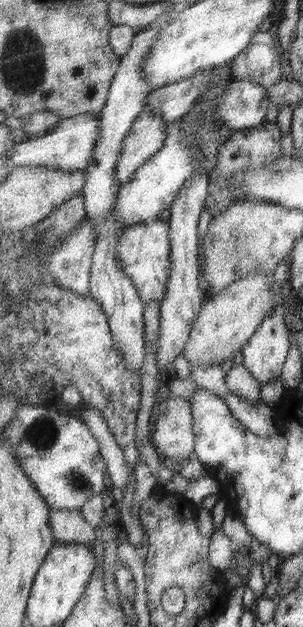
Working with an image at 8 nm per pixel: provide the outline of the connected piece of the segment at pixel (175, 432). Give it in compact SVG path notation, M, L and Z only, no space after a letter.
M177 397L167 398L158 405L160 414L155 420L153 428L154 446L172 465L179 465L187 461L189 455L196 448L196 433L194 432L194 415L190 400Z

